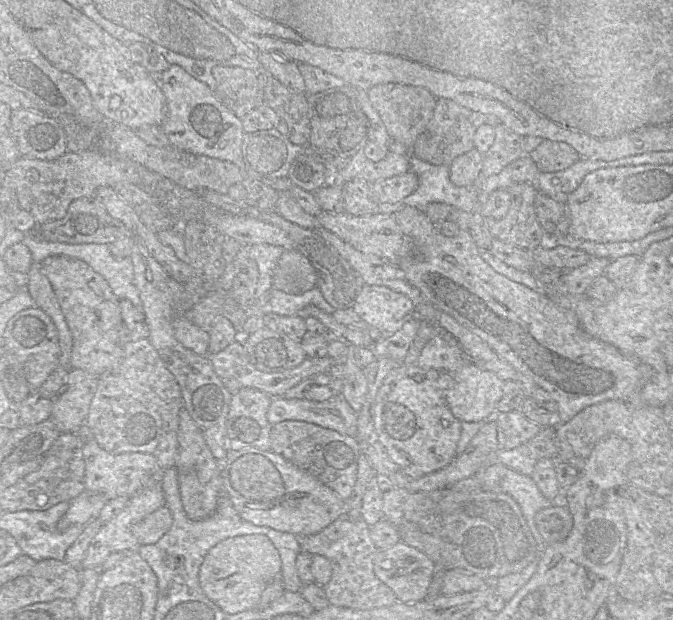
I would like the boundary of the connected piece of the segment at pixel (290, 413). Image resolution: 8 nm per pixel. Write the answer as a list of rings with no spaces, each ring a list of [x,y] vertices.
[[[342,396],[324,401],[274,397],[267,418],[271,425],[286,420],[300,420],[357,437],[358,411]]]

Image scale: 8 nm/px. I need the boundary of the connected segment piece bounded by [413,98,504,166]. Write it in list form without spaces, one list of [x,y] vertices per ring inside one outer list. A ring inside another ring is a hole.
[[[439,98],[433,118],[414,144],[413,155],[434,165],[450,166],[458,156],[475,148],[475,134],[482,125],[496,127],[504,124],[493,114],[483,114],[463,107],[451,99]]]

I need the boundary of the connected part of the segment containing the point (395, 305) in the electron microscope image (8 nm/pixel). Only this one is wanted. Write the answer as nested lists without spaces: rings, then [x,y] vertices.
[[[366,285],[353,310],[384,335],[399,331],[407,321],[417,318],[416,305],[409,297],[379,285]]]

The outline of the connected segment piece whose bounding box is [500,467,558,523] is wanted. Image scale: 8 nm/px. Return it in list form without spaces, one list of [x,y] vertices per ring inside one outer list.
[[[506,467],[506,474],[500,481],[500,487],[510,491],[510,495],[518,500],[528,523],[533,521],[538,511],[558,503],[544,496],[531,476],[521,474],[509,467]]]

